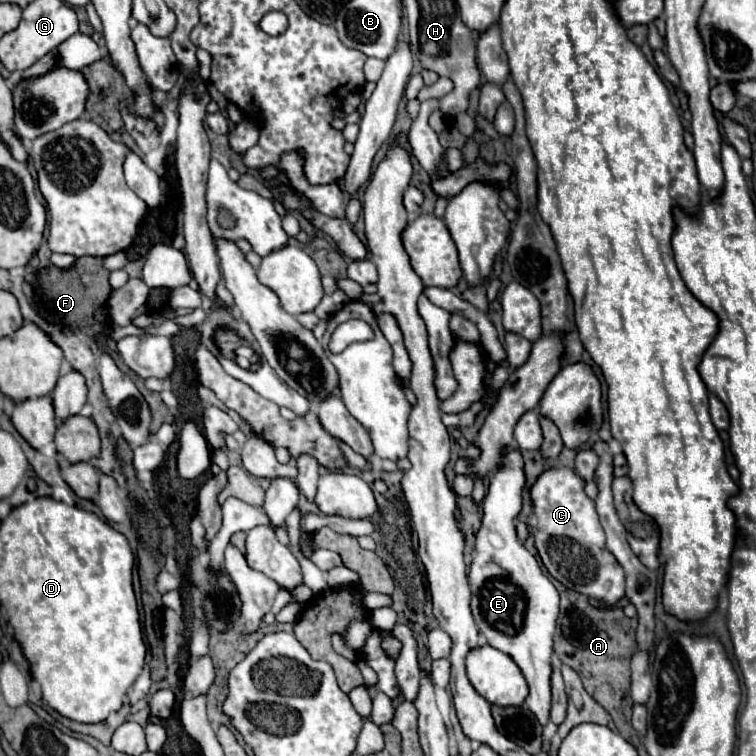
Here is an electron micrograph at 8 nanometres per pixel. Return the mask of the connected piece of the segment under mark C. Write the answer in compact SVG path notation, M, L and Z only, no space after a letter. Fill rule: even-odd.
M566 466L550 468L550 470L544 470L536 478L536 482L530 488L530 498L532 498L534 514L538 520L536 530L534 530L534 544L548 574L556 580L562 580L566 588L600 598L606 604L618 602L624 596L624 572L622 572L622 566L616 562L614 554L606 548L606 536L598 522L596 504L584 494L584 480L572 468L566 468Z

